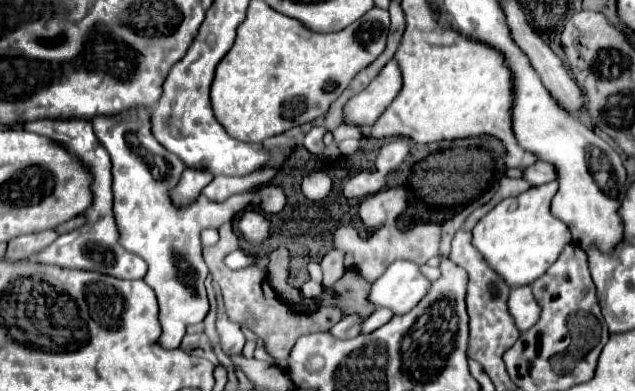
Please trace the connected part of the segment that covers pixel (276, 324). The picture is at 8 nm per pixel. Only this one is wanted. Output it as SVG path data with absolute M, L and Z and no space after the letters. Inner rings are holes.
M231 222L223 224L219 228L219 242L215 246L209 246L203 250L205 262L213 276L213 280L221 286L221 294L225 300L225 308L231 320L239 322L239 324L247 324L263 342L267 352L275 358L275 360L283 360L289 356L293 344L297 342L299 336L303 334L311 334L311 332L323 332L329 330L331 326L335 326L335 322L339 322L343 318L343 312L339 308L319 308L311 314L295 314L291 308L287 308L277 294L273 292L273 288L269 286L269 282L265 280L265 272L259 268L249 268L249 270L231 270L225 266L224 258L227 254L234 250L239 250L239 238L231 228ZM283 342L285 342L285 350L283 350Z

